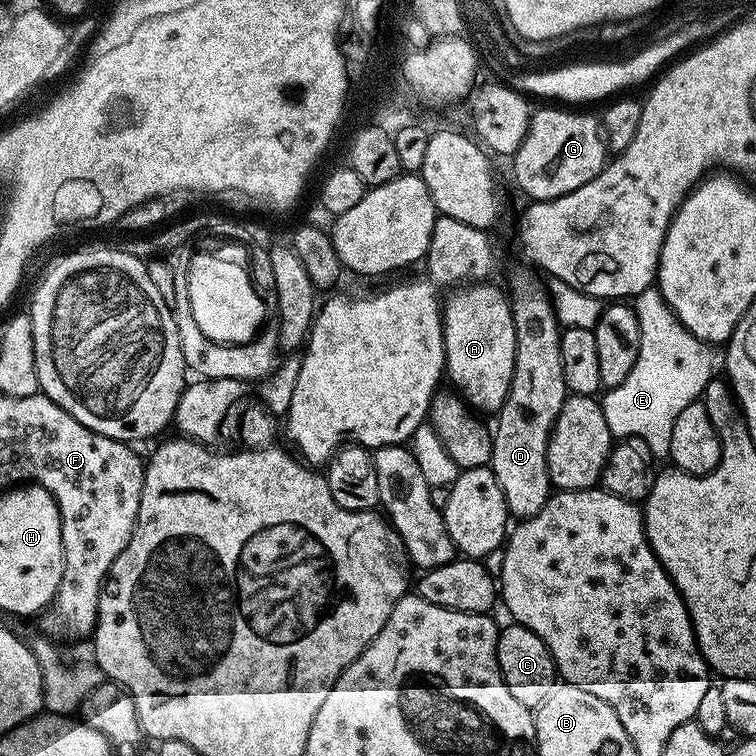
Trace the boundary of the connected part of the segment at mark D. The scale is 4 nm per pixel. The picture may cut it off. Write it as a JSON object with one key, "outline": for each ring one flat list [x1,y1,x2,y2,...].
{"outline":[[523,266,512,276,512,292,510,291,511,308,514,322,514,337,516,337,516,349,514,350,514,370,513,370,513,382,509,388,508,397,506,397,504,405,498,411,498,415,495,417,496,428,494,424,494,431,492,432,492,463,490,465,494,478,498,478,498,486,502,486,502,494,506,498,506,506,509,513,513,517,520,520,529,520,534,514,538,514,538,510,542,510,542,506,546,506,548,497,552,495,554,489,550,482,550,474,548,473,548,443,550,442,550,434,552,433,552,427,554,422,558,418,558,414,562,410,564,401,568,399,570,393,566,386,566,378,562,378,562,354,560,353,560,333,562,331,562,325,556,320,556,311,552,308,551,299,546,291,545,285,540,284,541,277,537,275,531,267]]}

